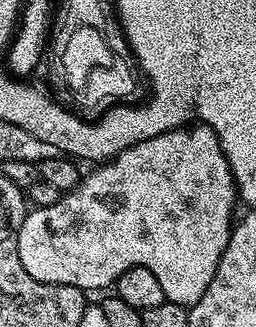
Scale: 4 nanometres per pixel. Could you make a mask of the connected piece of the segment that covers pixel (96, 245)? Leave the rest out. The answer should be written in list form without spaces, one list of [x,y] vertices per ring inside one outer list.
[[[189,123],[181,128],[166,131],[162,135],[156,135],[154,139],[134,143],[122,150],[111,161],[97,164],[89,169],[92,170],[89,173],[87,170],[81,176],[79,185],[67,190],[58,203],[41,209],[33,208],[25,216],[22,227],[16,235],[18,255],[22,259],[22,267],[26,267],[26,271],[30,271],[30,275],[34,275],[34,279],[39,281],[54,283],[55,285],[73,285],[85,291],[104,289],[107,285],[108,288],[115,286],[116,280],[122,275],[122,271],[126,271],[130,267],[146,267],[146,271],[150,271],[157,277],[167,300],[185,307],[191,307],[198,299],[202,299],[206,287],[210,287],[210,279],[214,279],[214,271],[226,251],[228,240],[232,237],[234,228],[232,208],[238,205],[236,181],[232,178],[232,172],[228,166],[228,161],[224,158],[224,152],[221,150],[220,140],[216,132],[209,125]]]

